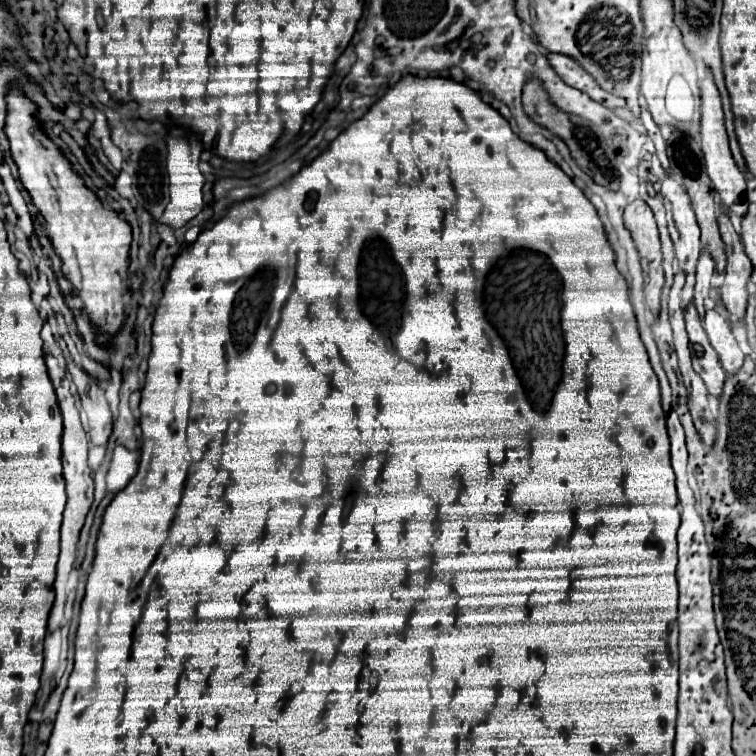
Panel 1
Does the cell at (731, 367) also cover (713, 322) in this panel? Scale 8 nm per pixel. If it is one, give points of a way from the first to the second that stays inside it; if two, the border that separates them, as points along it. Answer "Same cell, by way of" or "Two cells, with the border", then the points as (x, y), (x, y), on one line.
Same cell, by way of (725, 345)

